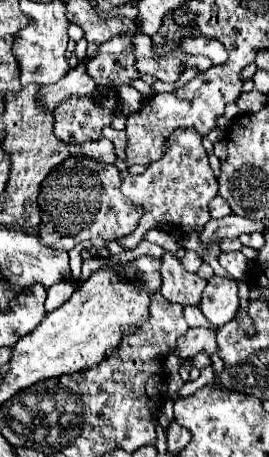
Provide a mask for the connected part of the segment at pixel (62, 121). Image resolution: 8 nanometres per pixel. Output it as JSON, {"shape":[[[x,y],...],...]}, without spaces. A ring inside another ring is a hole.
{"shape":[[[134,51],[127,55],[100,53],[88,63],[87,71],[96,81],[96,89],[90,95],[70,96],[54,111],[54,132],[64,143],[82,145],[86,141],[98,141],[102,127],[108,127],[118,111],[119,85],[132,85],[132,81],[140,77]]]}

